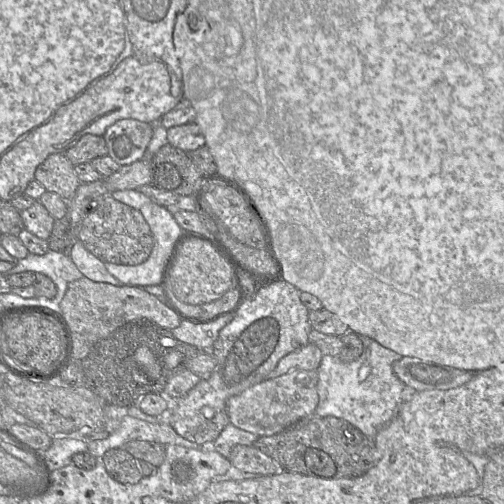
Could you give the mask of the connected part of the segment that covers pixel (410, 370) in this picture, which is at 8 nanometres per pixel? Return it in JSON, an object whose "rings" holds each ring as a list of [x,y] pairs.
{"rings":[[[411,356],[397,360],[393,364],[393,372],[407,388],[415,391],[458,388],[475,374]]]}

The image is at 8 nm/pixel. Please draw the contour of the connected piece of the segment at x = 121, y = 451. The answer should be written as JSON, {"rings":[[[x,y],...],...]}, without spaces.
{"rings":[[[125,448],[109,449],[102,460],[109,475],[122,484],[136,484],[143,478],[137,460]]]}

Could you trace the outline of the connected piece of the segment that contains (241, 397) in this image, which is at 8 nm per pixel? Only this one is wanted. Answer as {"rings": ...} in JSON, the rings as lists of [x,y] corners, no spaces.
{"rings":[[[294,370],[278,377],[268,378],[226,402],[229,422],[235,427],[255,434],[271,436],[315,413],[319,396],[317,370]]]}

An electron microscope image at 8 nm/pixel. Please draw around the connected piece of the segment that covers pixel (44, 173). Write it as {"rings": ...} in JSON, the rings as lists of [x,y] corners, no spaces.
{"rings":[[[64,153],[50,154],[36,169],[35,178],[46,191],[54,192],[63,199],[71,199],[81,182],[75,165]]]}

